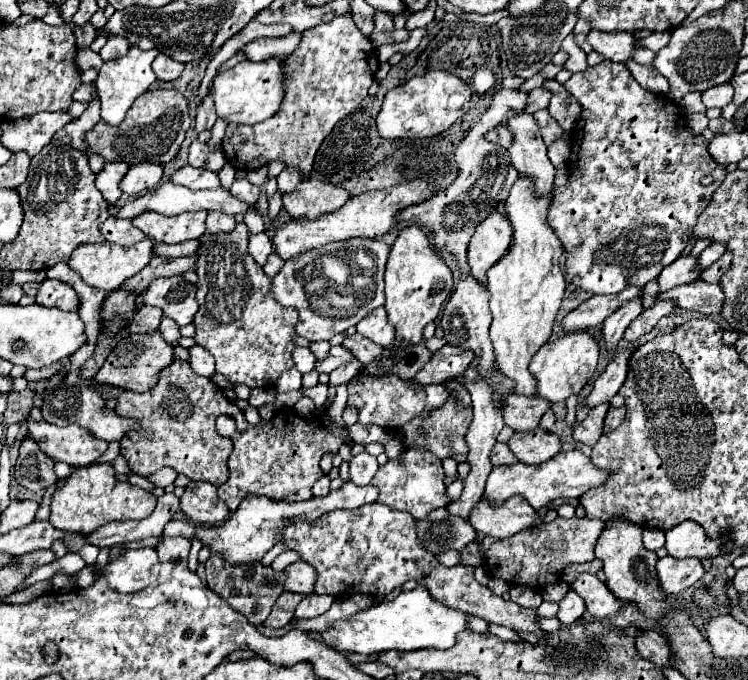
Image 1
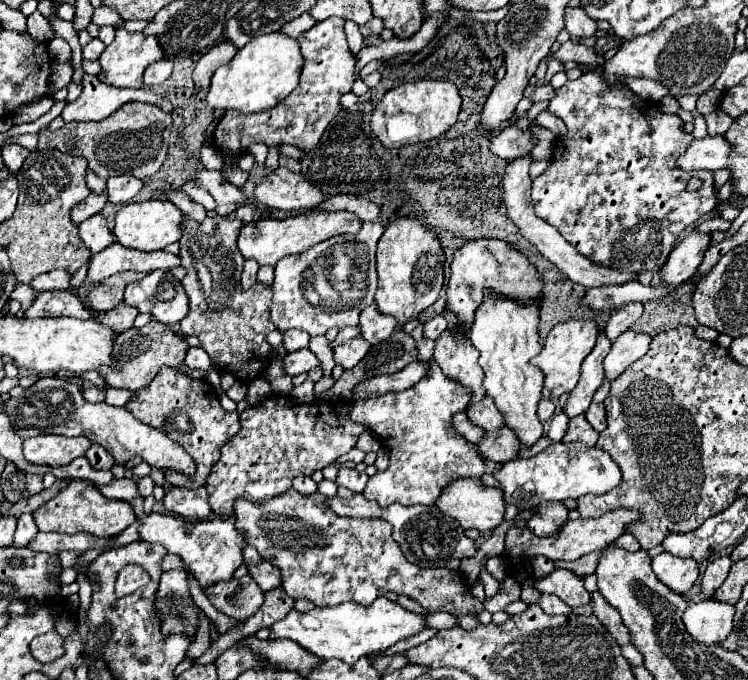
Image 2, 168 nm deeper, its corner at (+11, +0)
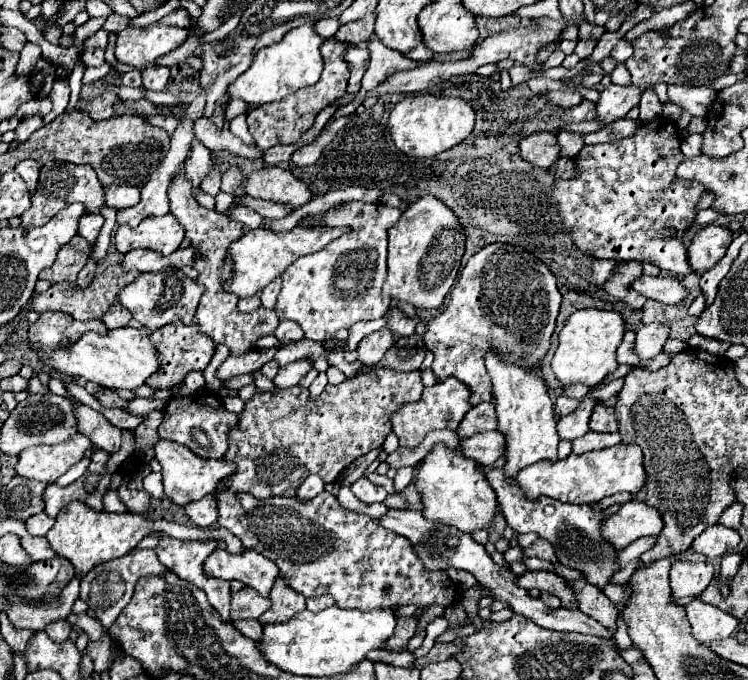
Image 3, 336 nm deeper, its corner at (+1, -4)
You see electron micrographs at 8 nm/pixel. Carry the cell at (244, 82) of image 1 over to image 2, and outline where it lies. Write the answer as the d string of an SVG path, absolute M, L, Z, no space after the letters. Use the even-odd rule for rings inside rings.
M280 32L256 36L250 44L238 50L238 54L222 68L218 68L210 80L206 102L212 110L238 110L242 114L264 112L282 102L296 86L302 70L302 54L298 40Z

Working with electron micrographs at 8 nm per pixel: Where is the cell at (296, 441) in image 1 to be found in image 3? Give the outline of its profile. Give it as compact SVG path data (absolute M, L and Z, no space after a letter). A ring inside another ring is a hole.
M374 368L372 372L366 372L366 374L360 374L360 376L356 376L356 378L344 380L344 382L338 384L338 386L330 386L330 384L328 384L328 386L324 388L324 392L322 392L316 400L306 398L306 390L302 390L300 386L294 386L294 388L288 388L288 390L276 388L276 390L268 390L268 392L256 390L256 394L254 394L250 400L244 402L244 410L238 414L238 424L236 424L234 428L230 428L230 432L228 432L230 448L228 448L226 456L224 456L224 460L234 462L234 464L236 464L236 472L234 472L232 476L228 476L228 480L224 480L218 490L230 488L230 490L234 490L234 492L248 492L248 494L252 494L254 498L270 498L270 496L296 496L296 490L300 488L300 484L304 482L304 478L306 478L308 474L318 474L326 484L336 482L338 476L340 476L358 456L368 454L370 450L382 446L382 442L386 440L386 436L392 432L390 416L400 408L400 404L418 402L422 390L424 390L424 386L422 386L422 382L420 382L420 372L418 372L418 370L414 370L414 372L394 372L394 370L390 370L390 368Z

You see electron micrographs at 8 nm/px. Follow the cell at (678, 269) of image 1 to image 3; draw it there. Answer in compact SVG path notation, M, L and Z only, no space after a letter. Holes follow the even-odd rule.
M706 226L698 230L688 248L688 262L692 270L696 274L710 270L726 254L732 240L732 232L726 226Z

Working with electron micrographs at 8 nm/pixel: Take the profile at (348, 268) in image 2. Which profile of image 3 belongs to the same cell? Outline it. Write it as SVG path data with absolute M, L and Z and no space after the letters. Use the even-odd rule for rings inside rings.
M344 202L328 210L320 220L300 224L304 227L350 227L348 234L332 240L320 252L296 260L282 274L282 288L276 304L276 314L300 324L308 340L324 342L340 328L350 328L360 320L382 318L390 298L382 298L382 284L387 276L388 228L400 218L398 208L386 204Z

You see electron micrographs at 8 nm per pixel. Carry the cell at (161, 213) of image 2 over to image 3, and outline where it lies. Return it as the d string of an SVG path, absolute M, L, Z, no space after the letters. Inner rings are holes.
M166 214L160 218L150 216L142 220L138 228L120 226L114 238L116 250L122 256L136 248L150 248L162 254L172 254L174 250L178 250L182 240L184 240L184 228L174 218L174 214Z

